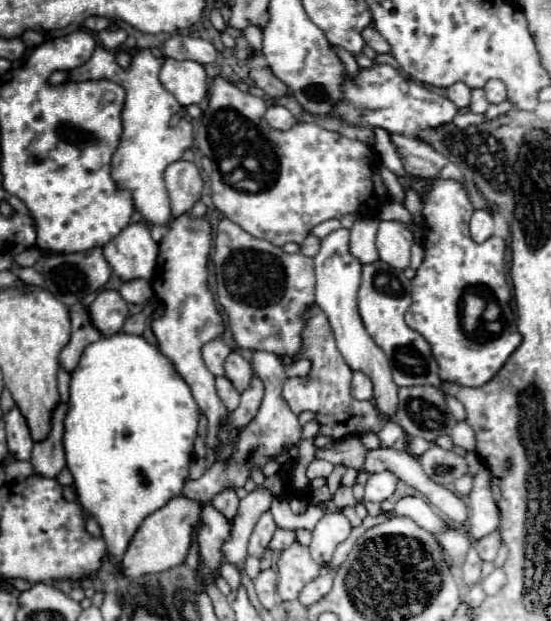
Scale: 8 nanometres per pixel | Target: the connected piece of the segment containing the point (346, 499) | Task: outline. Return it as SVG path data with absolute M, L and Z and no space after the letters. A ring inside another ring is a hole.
M341 484L341 486L337 488L337 492L335 492L335 496L333 496L333 502L335 502L337 508L343 508L343 506L355 506L355 504L357 504L355 498L353 498L351 488L345 486L345 484Z

